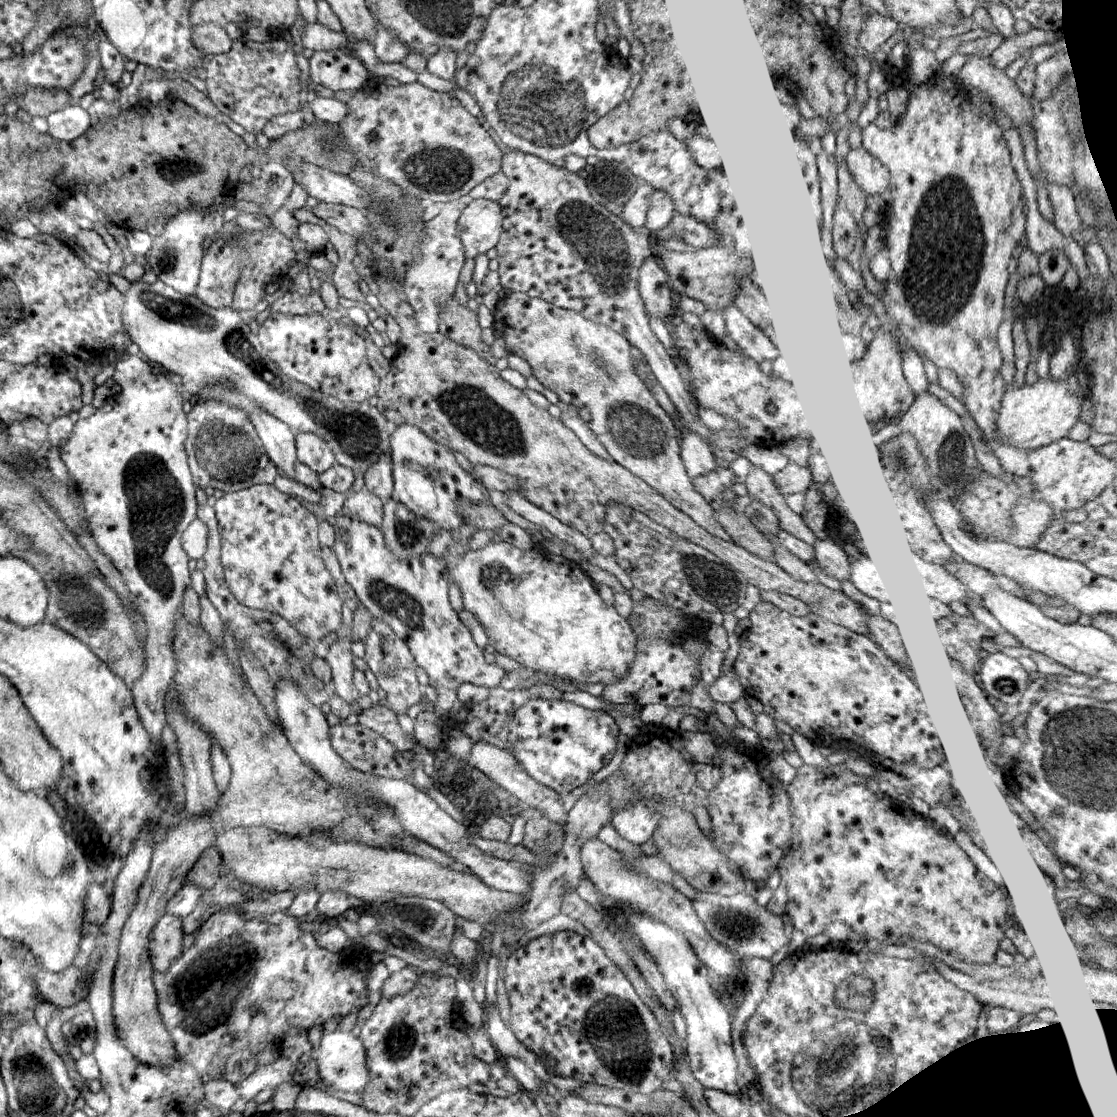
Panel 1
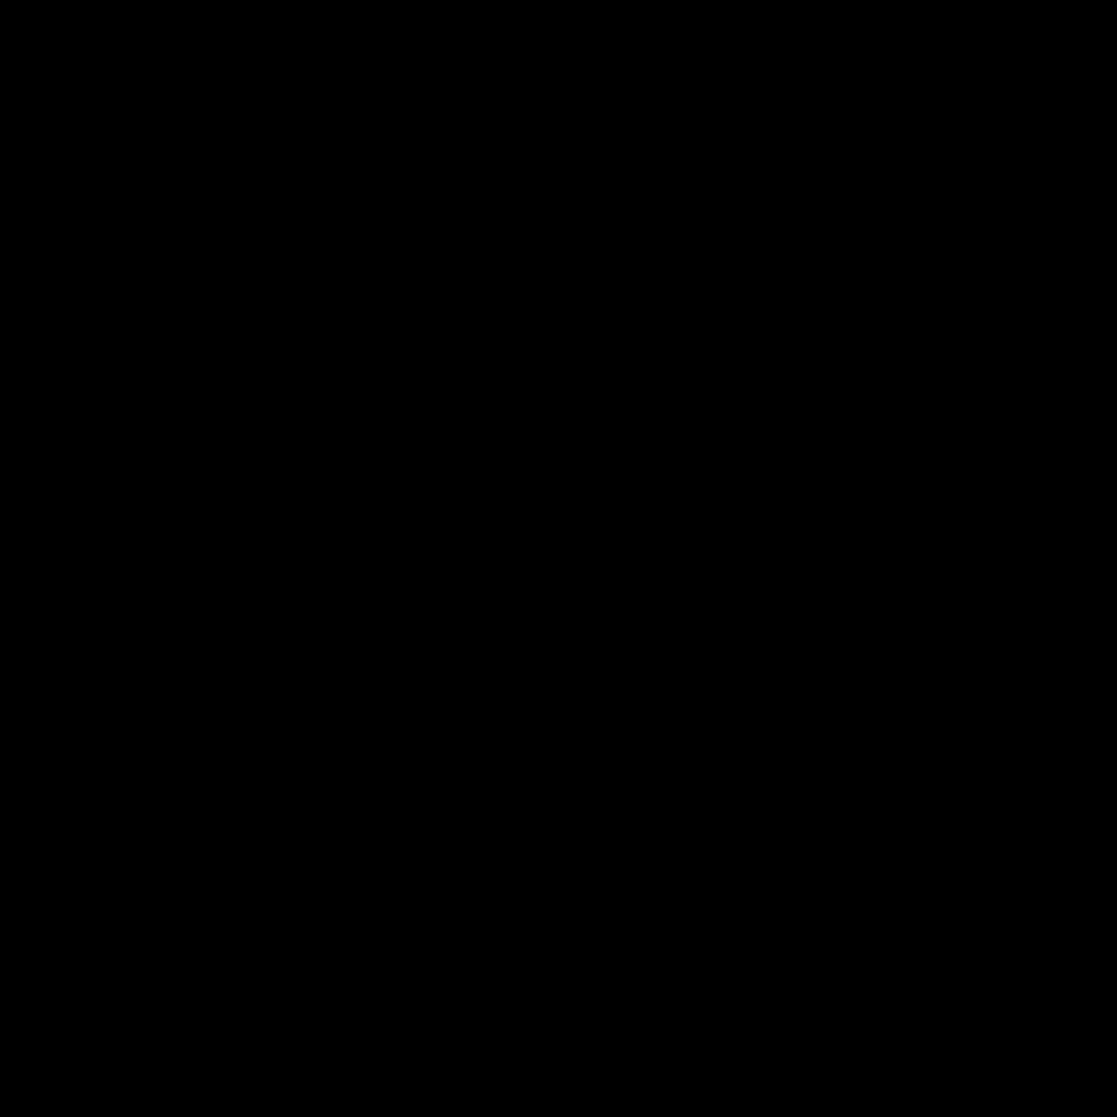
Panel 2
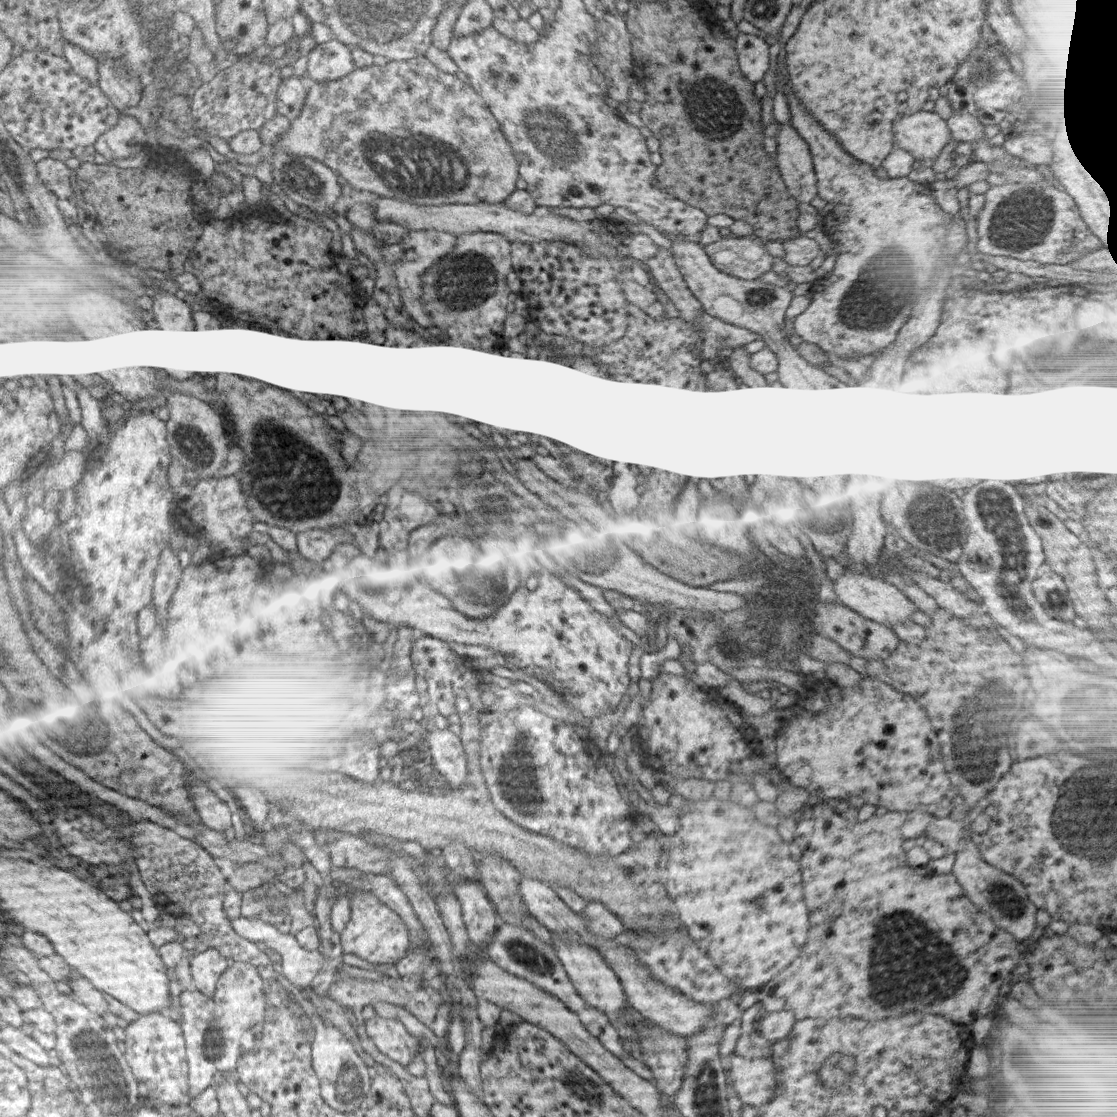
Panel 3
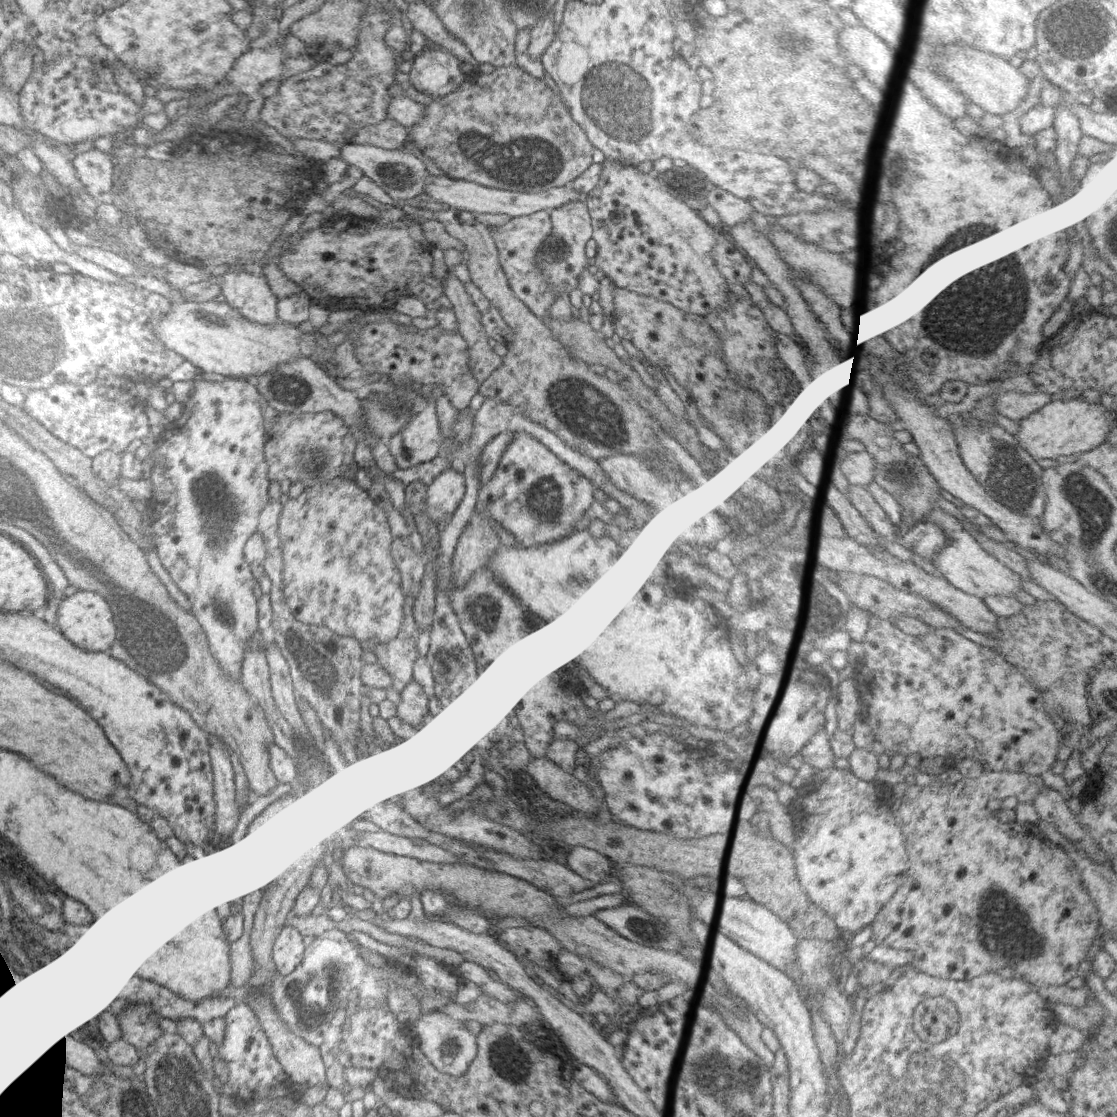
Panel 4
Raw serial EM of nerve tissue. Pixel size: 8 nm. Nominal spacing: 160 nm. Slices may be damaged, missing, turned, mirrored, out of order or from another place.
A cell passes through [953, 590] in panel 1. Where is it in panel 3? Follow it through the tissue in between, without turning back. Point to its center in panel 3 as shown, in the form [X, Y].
[879, 601]

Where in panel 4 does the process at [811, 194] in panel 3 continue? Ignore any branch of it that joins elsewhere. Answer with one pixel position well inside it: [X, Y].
[871, 55]

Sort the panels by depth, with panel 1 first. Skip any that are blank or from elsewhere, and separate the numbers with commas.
1, 4, 3

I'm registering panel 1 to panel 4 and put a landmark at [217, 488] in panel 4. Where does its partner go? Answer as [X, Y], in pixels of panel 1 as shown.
[144, 474]

